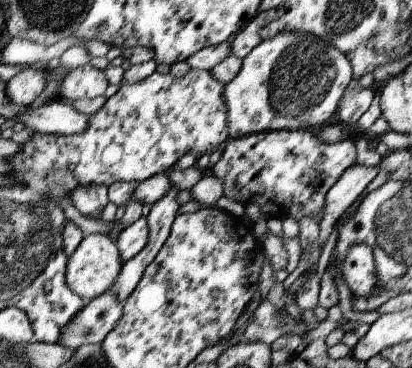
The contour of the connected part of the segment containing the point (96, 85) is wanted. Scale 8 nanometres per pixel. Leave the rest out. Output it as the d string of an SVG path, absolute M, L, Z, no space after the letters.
M87 64L69 72L63 83L59 85L59 93L69 101L75 102L103 96L107 87L104 71Z

